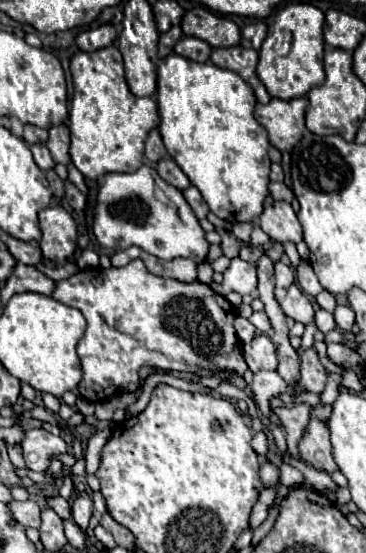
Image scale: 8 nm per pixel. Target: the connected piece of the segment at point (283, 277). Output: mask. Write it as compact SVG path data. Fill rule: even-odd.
M274 263L274 269L276 269L276 287L290 287L294 283L294 269L284 265L284 263Z

